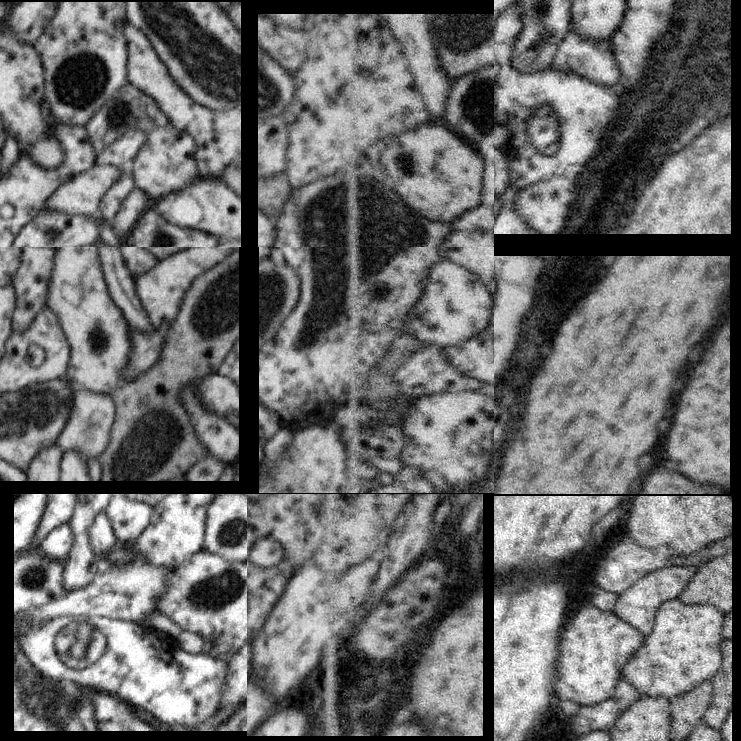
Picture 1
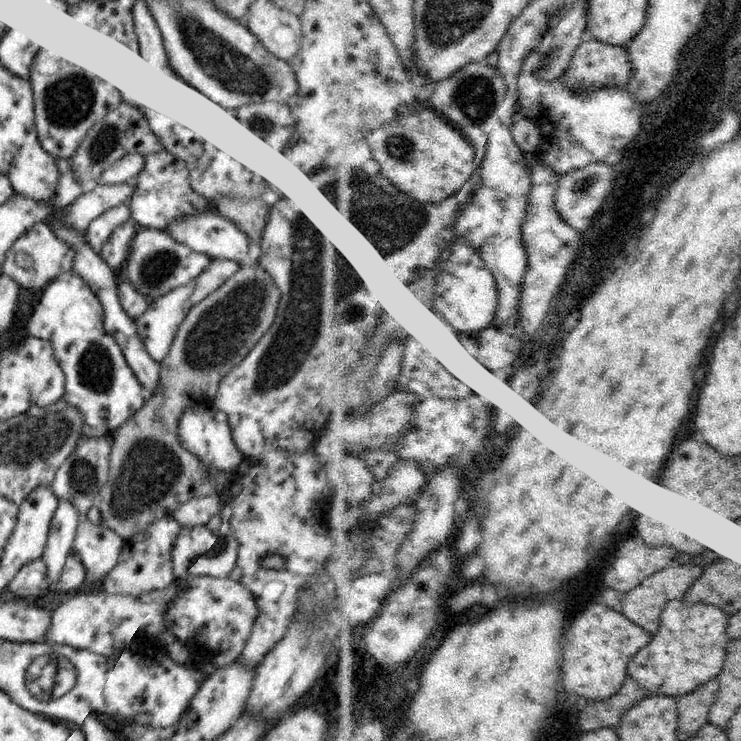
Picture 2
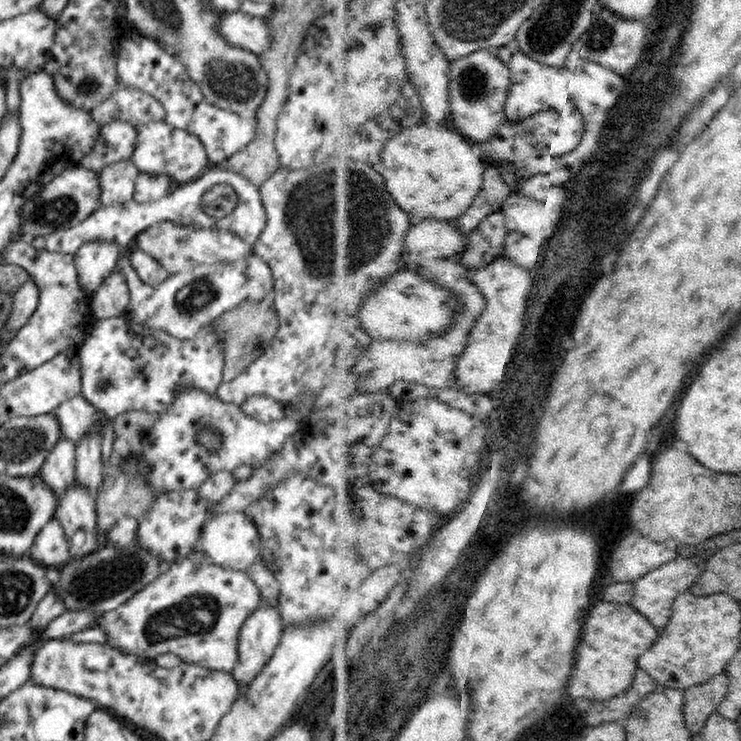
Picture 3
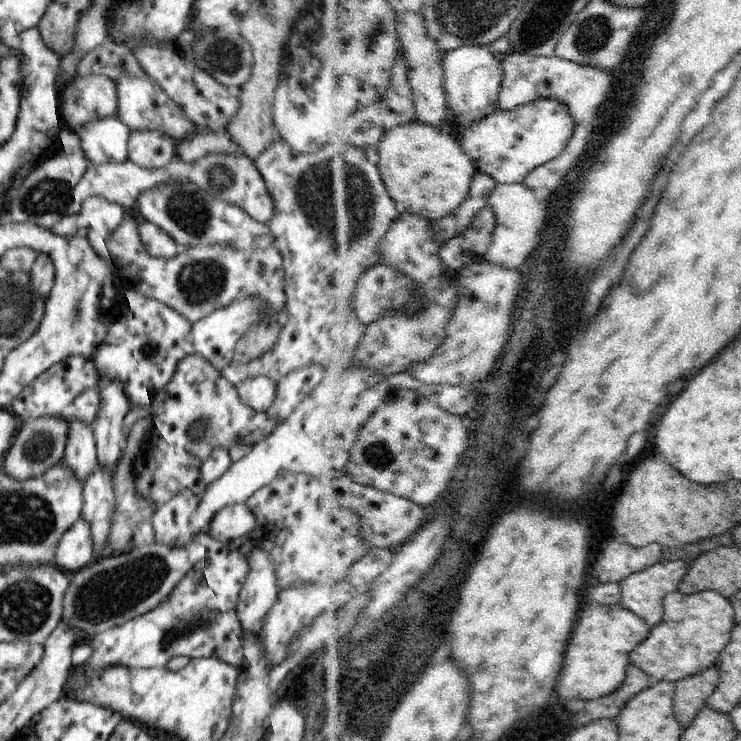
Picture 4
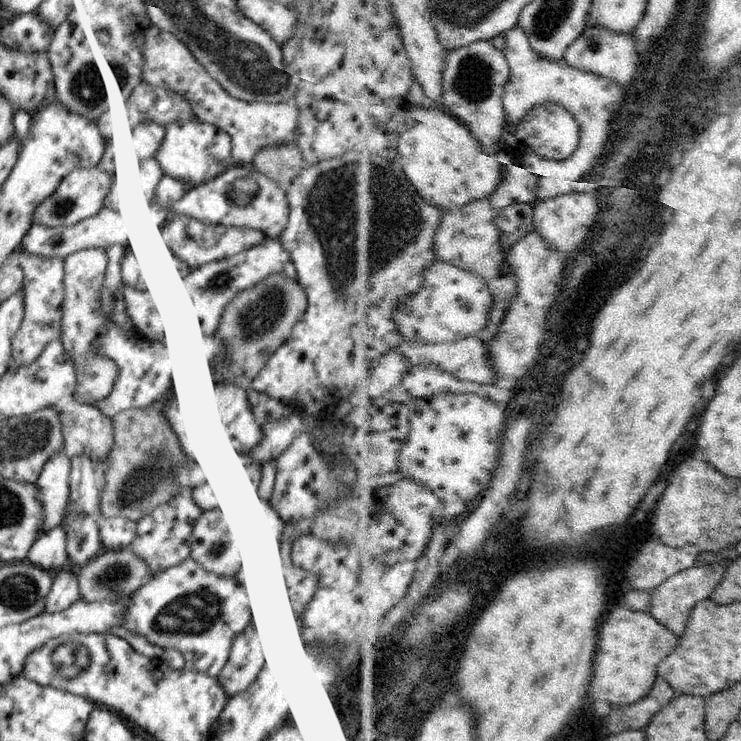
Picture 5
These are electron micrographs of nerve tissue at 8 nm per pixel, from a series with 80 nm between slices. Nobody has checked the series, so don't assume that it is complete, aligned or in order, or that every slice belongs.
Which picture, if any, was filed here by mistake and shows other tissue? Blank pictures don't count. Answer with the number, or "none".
none

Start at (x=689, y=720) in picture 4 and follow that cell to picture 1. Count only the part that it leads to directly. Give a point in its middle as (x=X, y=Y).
(x=690, y=710)

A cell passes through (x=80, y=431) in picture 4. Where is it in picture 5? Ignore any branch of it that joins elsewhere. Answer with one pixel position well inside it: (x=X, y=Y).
(x=53, y=483)

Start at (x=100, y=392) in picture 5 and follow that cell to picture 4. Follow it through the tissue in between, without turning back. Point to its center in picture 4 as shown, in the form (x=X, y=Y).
(x=99, y=216)

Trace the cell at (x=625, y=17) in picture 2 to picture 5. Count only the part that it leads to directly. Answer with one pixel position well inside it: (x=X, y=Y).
(x=622, y=0)

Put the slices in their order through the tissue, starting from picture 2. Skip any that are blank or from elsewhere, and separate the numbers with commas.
2, 1, 5, 3, 4

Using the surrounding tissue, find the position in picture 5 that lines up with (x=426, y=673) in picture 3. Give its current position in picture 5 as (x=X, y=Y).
(x=448, y=664)

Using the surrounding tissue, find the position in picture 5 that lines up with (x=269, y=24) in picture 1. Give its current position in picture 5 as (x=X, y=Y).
(x=266, y=1)

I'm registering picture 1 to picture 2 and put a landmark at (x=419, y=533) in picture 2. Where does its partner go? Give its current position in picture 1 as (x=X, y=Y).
(x=407, y=530)

